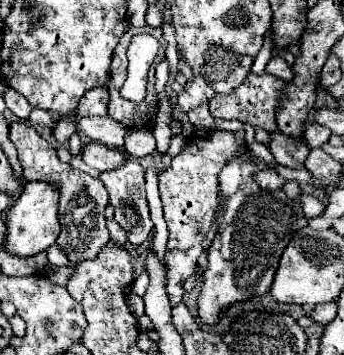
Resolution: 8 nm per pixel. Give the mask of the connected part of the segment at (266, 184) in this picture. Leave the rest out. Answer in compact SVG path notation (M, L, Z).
M260 170L260 182L258 184L262 188L274 188L274 190L278 190L284 184L284 178L280 178L276 170Z

